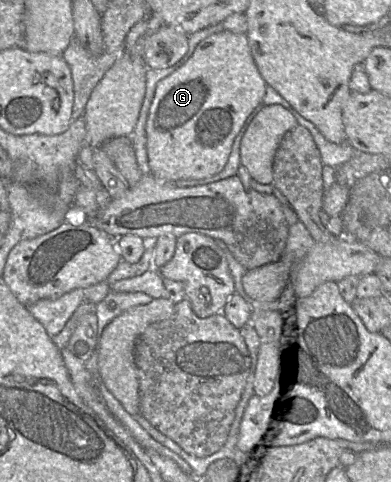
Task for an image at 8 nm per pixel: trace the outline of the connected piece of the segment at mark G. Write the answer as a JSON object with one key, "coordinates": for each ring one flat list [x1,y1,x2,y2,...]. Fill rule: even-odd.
{"coordinates":[[223,30,202,40,186,63,156,85,145,125,150,173,158,179,176,182,204,179,221,172,234,139,248,116,262,103,266,86,251,54,246,34]]}

